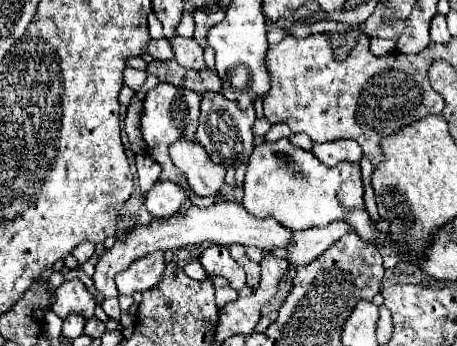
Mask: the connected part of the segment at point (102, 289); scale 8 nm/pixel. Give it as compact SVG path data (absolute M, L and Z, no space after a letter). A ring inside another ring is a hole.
M226 201L212 207L196 207L190 205L186 213L172 215L170 219L152 219L148 225L134 225L126 231L124 239L116 239L112 249L104 249L104 255L96 263L94 273L94 287L96 293L102 297L118 297L118 289L114 283L114 277L124 271L134 259L140 259L142 255L150 255L150 251L176 251L180 247L192 247L198 243L218 243L218 245L256 245L262 251L272 251L274 247L286 247L292 239L292 233L282 227L276 219L256 219L250 215L240 203Z

